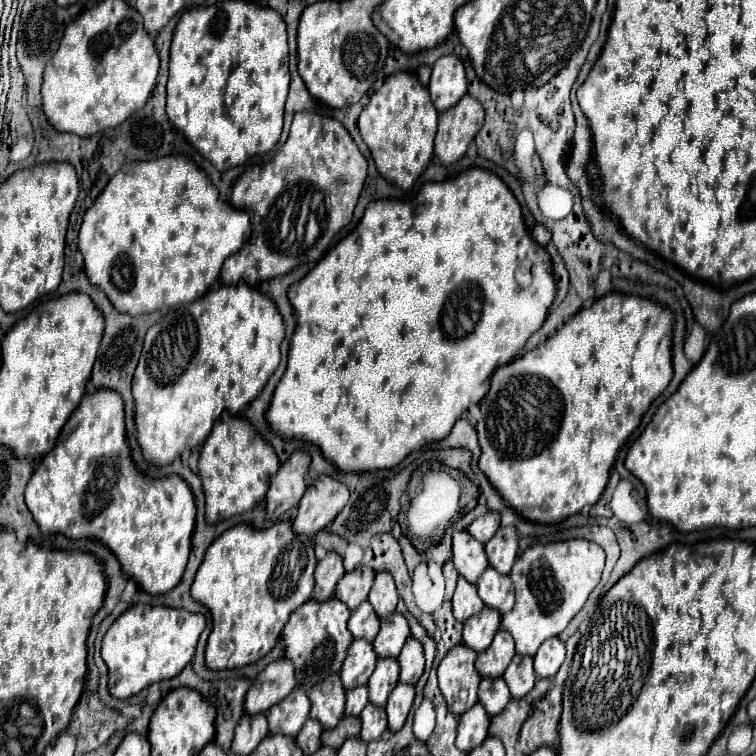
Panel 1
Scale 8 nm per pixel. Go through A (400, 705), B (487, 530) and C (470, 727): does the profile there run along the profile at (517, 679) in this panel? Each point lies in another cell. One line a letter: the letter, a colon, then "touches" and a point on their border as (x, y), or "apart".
A: apart
B: apart
C: apart

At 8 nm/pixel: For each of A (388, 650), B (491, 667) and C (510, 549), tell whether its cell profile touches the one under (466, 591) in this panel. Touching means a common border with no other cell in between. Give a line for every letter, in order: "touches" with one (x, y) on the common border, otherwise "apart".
A: apart
B: apart
C: apart

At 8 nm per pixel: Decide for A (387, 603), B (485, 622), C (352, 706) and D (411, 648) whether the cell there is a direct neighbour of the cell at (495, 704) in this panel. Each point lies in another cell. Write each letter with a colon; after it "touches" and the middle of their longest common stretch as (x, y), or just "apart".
A: apart
B: apart
C: apart
D: apart

